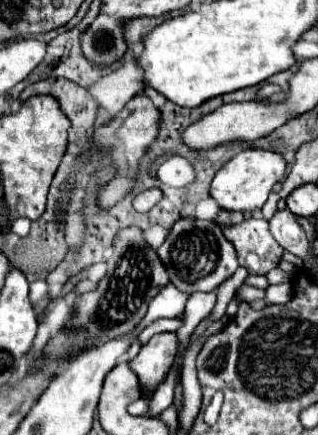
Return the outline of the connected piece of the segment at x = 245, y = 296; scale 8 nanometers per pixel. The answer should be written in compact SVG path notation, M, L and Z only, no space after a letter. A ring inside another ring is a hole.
M246 284L238 288L238 296L242 296L242 300L246 300L246 302L252 302L256 298L264 298L264 294L266 294L266 290L252 288L252 286L246 286Z

